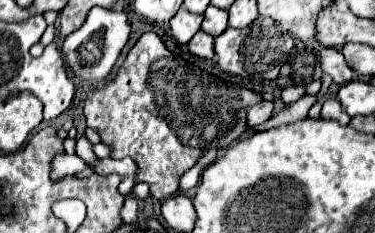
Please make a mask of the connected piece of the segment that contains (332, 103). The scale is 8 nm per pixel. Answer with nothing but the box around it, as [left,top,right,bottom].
[322,98,350,126]

